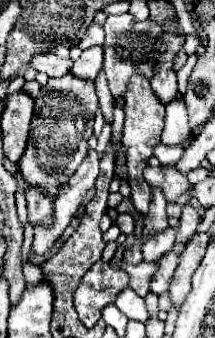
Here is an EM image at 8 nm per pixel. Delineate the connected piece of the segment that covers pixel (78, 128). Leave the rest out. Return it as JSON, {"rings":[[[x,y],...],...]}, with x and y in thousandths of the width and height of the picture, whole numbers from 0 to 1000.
{"rings":[[[321,216],[274,234],[228,234],[191,281],[163,293],[126,447],[88,482],[107,536],[135,553],[172,553],[237,583],[265,577],[274,553],[312,541],[405,459],[405,411],[433,399],[433,346],[451,317],[460,299],[423,246],[386,246],[386,234],[349,234]]]}

